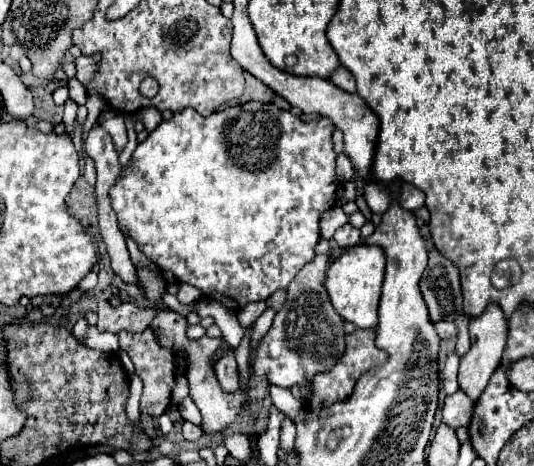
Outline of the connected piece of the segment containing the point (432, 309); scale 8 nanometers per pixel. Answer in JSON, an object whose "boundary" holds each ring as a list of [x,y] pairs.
{"boundary":[[[439,250],[429,252],[429,264],[421,278],[421,294],[431,320],[453,320],[463,312],[459,268]]]}

